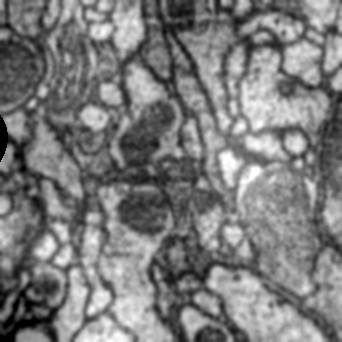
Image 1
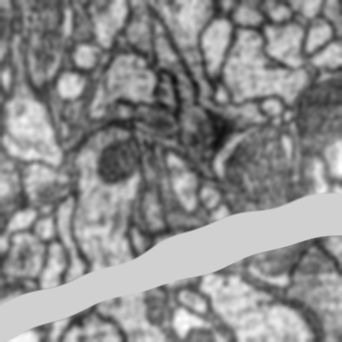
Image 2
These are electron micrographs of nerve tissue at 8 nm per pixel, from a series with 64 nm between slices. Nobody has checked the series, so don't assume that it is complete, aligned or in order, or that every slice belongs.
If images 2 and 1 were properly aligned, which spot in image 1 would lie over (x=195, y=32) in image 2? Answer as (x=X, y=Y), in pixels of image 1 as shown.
(x=214, y=58)

